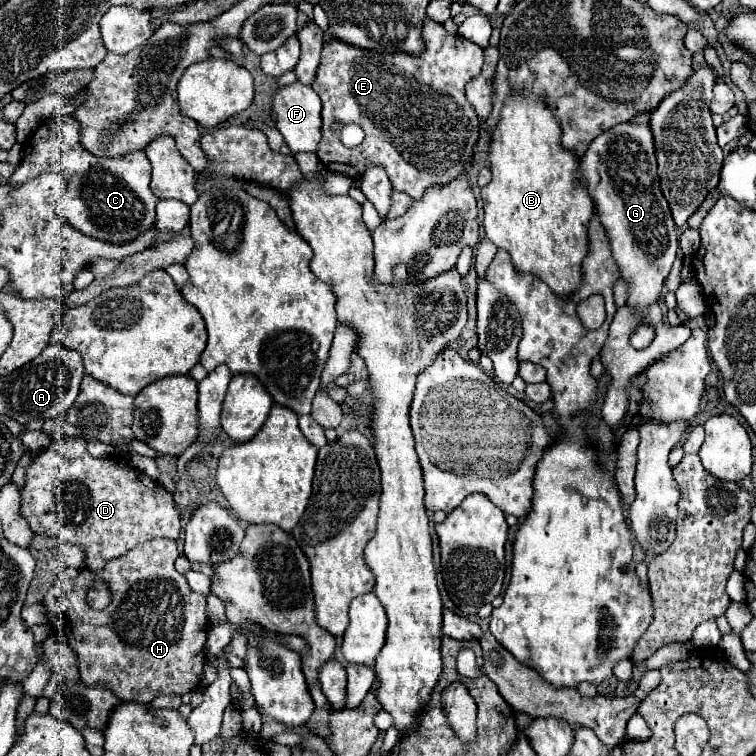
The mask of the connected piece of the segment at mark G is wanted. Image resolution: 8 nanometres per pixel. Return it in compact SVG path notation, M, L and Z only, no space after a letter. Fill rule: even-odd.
M650 122L616 124L600 134L582 156L580 176L586 182L600 222L610 238L612 256L628 282L628 304L644 308L658 300L678 252L676 226L660 190L658 162Z

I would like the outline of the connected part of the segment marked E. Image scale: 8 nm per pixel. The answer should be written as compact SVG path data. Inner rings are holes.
M426 18L422 26L424 54L408 56L408 54L376 54L372 50L360 50L356 46L348 46L340 42L336 36L324 44L322 62L316 70L316 78L312 88L322 98L322 142L318 148L318 158L328 172L344 174L352 180L364 176L364 170L372 166L382 166L398 192L406 192L414 200L420 200L422 194L430 186L448 184L460 176L464 166L472 160L474 144L478 140L480 120L474 108L466 102L464 86L468 80L476 78L484 64L484 50L462 38L460 34L448 34L442 24ZM356 122L362 126L366 138L356 148L342 146L338 134L332 132L334 124L350 124Z

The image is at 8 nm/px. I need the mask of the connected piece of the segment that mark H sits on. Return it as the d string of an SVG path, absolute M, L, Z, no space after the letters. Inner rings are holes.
M150 540L128 550L120 558L112 558L112 562L104 564L100 574L92 574L88 568L84 568L74 580L56 580L48 590L44 606L52 608L60 620L68 622L68 646L78 656L78 668L84 684L108 684L120 700L134 700L144 704L150 704L156 696L162 694L188 694L200 684L202 668L206 662L204 644L208 636L206 596L190 590L186 578L174 568L176 558L176 540ZM94 578L102 578L112 594L112 600L104 610L94 610L86 602L86 592L90 590Z

